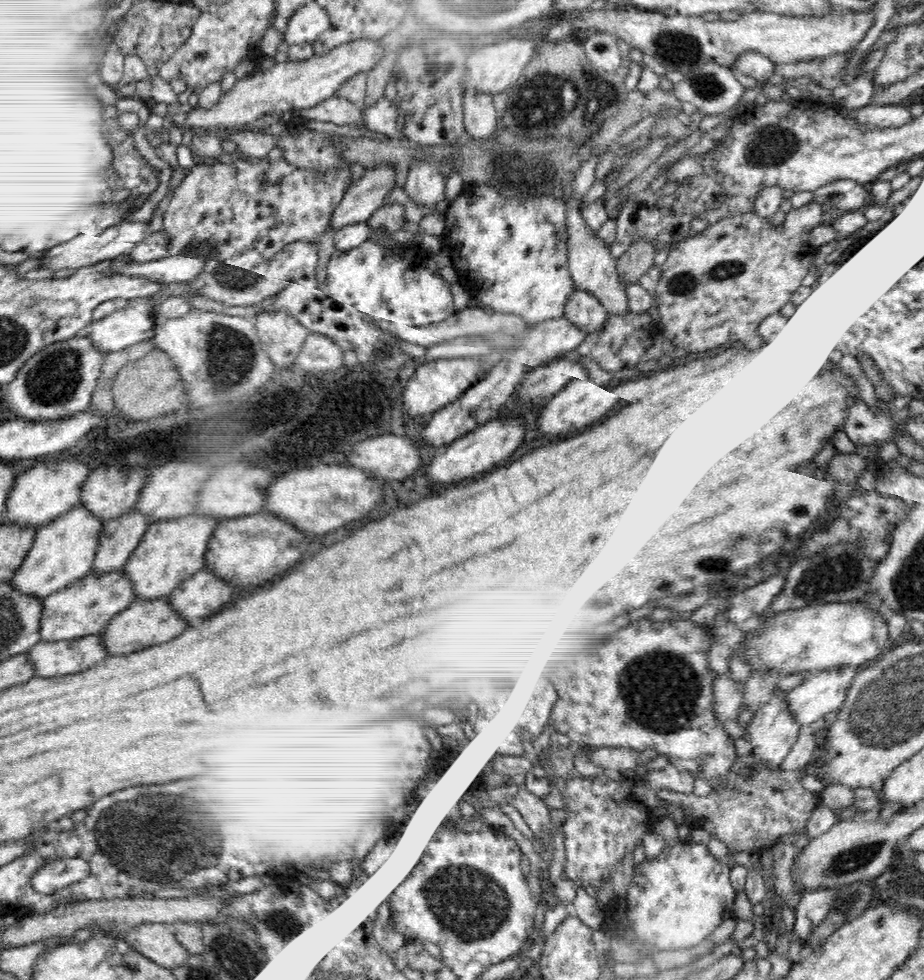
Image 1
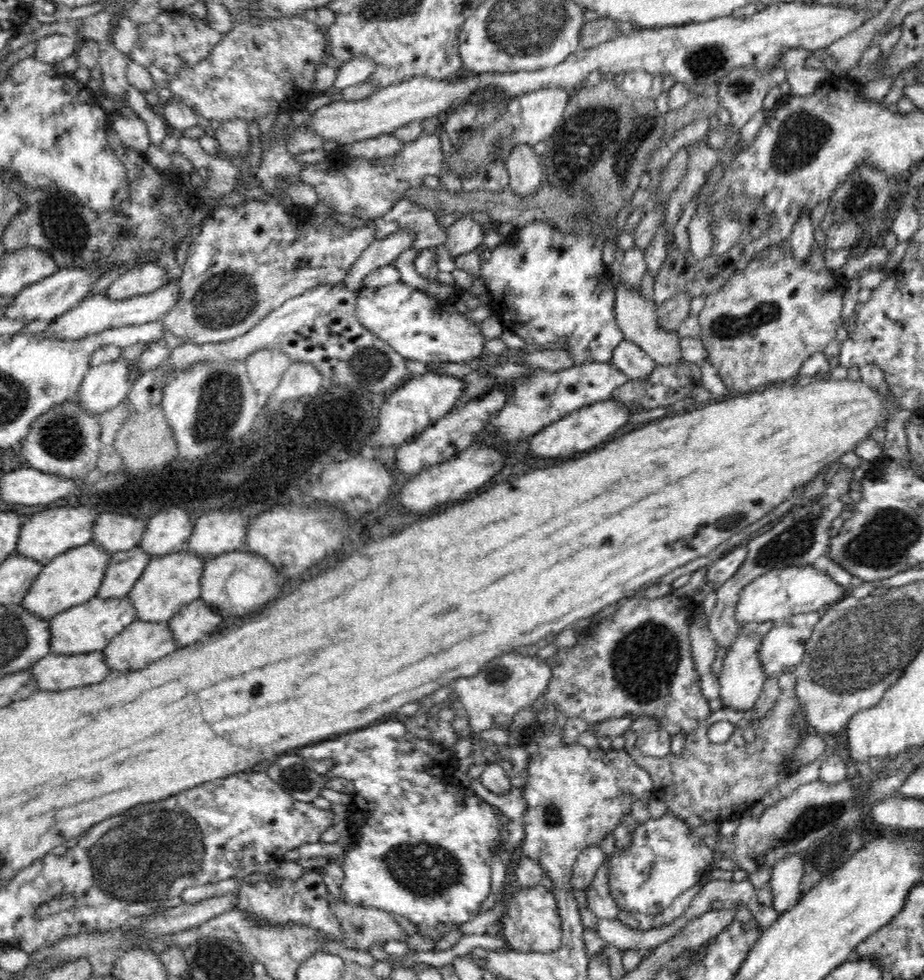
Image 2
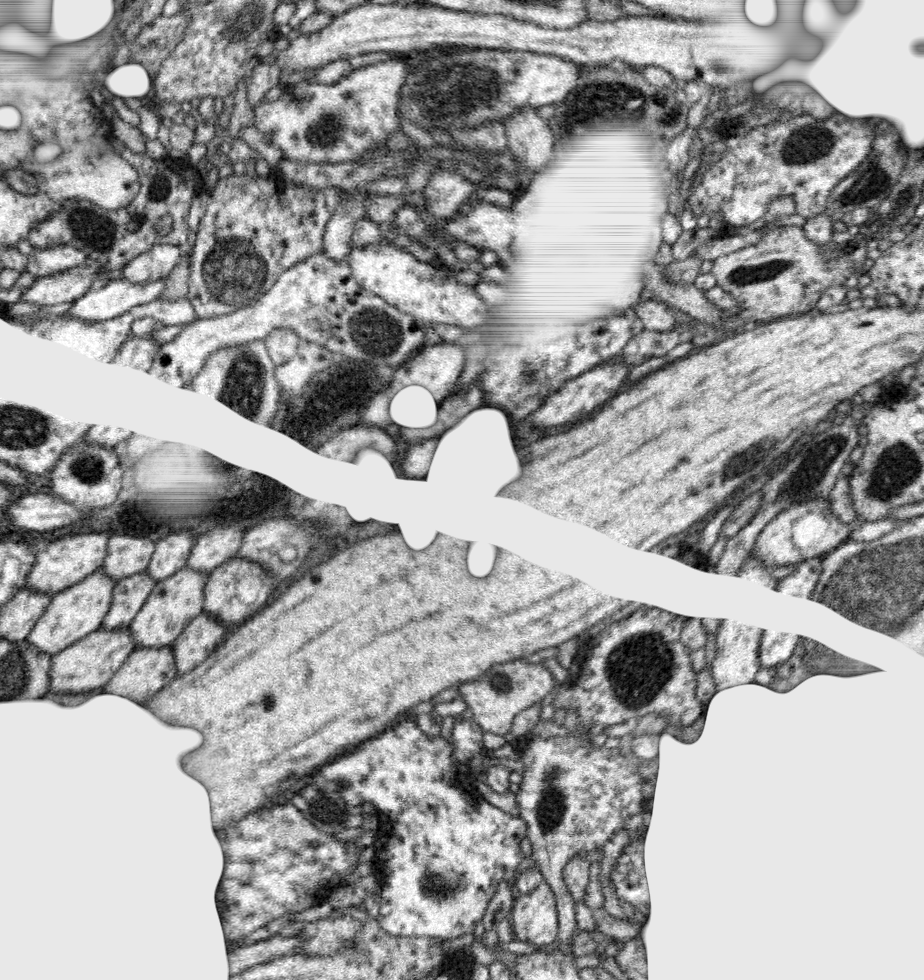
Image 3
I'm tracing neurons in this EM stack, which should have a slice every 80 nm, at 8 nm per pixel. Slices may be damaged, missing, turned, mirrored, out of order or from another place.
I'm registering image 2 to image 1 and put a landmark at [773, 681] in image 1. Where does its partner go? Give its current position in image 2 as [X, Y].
[734, 643]

